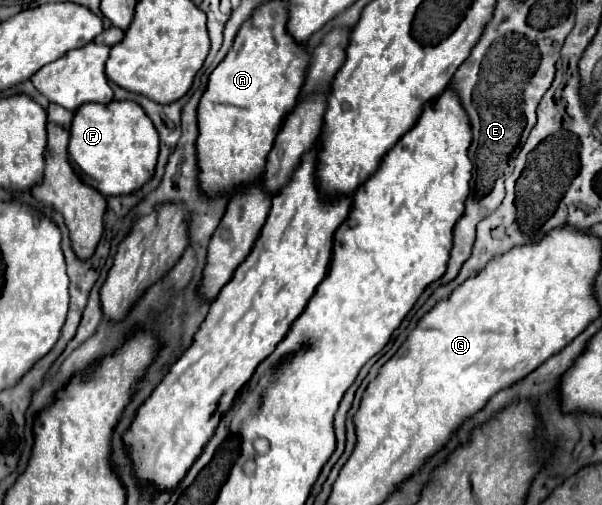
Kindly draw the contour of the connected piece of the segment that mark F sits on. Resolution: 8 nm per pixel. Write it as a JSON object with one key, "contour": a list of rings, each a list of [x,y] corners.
{"contour":[[[112,100],[110,104],[82,104],[74,112],[68,154],[72,164],[90,178],[90,184],[104,196],[130,194],[144,186],[154,172],[158,158],[158,132],[140,104]]]}

